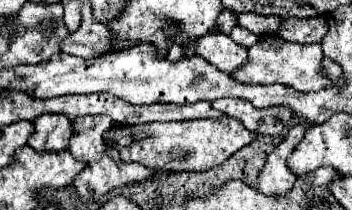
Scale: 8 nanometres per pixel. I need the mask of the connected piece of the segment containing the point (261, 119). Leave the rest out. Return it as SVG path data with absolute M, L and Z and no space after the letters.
M225 98L213 102L215 110L239 120L247 130L257 136L279 136L293 120L293 112L287 106L255 108L243 98Z

